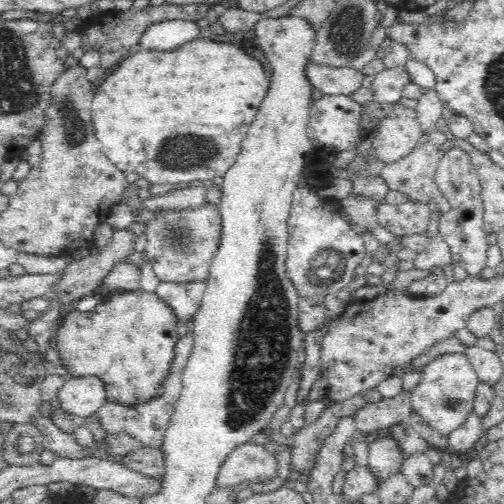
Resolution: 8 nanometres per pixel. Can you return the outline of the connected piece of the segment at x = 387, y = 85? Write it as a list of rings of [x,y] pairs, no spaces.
[[[405,64],[396,68],[384,68],[373,75],[375,78],[370,88],[374,93],[372,102],[397,102],[403,98],[404,88],[412,83],[411,75]]]

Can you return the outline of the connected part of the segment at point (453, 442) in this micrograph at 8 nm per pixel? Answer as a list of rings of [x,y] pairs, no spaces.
[[[475,412],[470,414],[460,428],[447,434],[447,450],[462,456],[466,450],[482,443],[484,431],[482,419]]]

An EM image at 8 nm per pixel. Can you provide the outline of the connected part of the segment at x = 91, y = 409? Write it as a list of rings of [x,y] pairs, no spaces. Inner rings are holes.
[[[96,375],[69,376],[57,394],[62,409],[83,417],[92,416],[107,399],[106,383]]]

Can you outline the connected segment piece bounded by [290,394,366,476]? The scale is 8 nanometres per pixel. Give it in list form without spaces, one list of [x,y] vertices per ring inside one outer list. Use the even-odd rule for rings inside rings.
[[[358,394],[348,400],[334,402],[322,411],[318,422],[310,426],[304,425],[291,440],[290,470],[301,474],[310,474],[316,466],[316,458],[324,439],[342,418],[352,417],[358,408],[362,408],[366,400]]]

